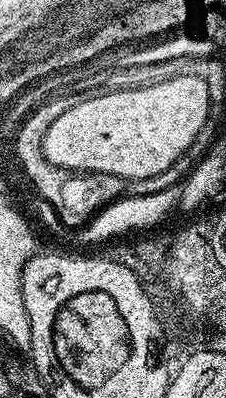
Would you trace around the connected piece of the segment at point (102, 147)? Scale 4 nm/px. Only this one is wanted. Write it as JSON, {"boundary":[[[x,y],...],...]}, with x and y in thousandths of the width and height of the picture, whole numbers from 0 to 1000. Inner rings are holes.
{"boundary":[[[770,193],[770,204],[717,204],[717,214],[664,214],[664,224],[606,224],[588,231],[513,231],[487,234],[478,241],[451,244],[372,244],[350,254],[323,256],[310,274],[292,274],[292,284],[274,284],[274,294],[257,294],[257,304],[239,304],[239,314],[221,314],[221,324],[195,347],[195,392],[221,402],[243,420],[288,420],[314,430],[447,430],[473,440],[518,440],[544,450],[624,450],[628,445],[681,445],[699,435],[717,435],[735,425],[752,425],[752,415],[770,415],[788,402],[827,392],[850,377],[850,357],[885,339],[885,327],[903,319],[903,307],[920,299],[920,269],[929,271],[929,251],[920,226],[894,204],[876,204],[876,193]]]}

